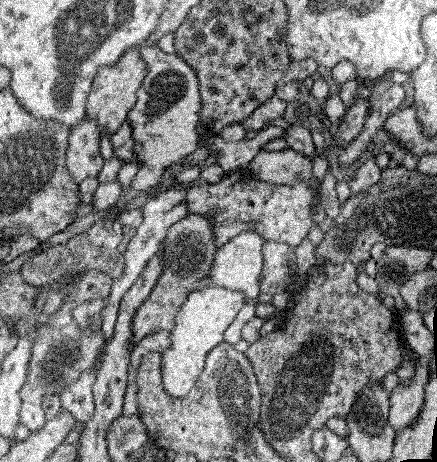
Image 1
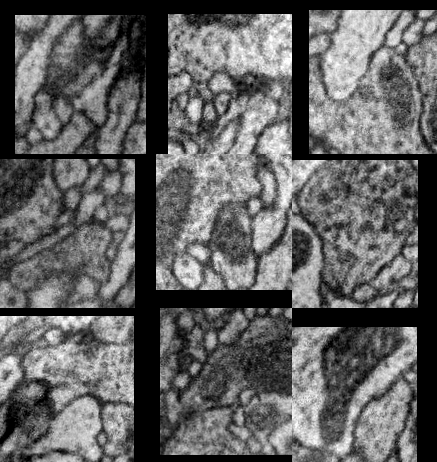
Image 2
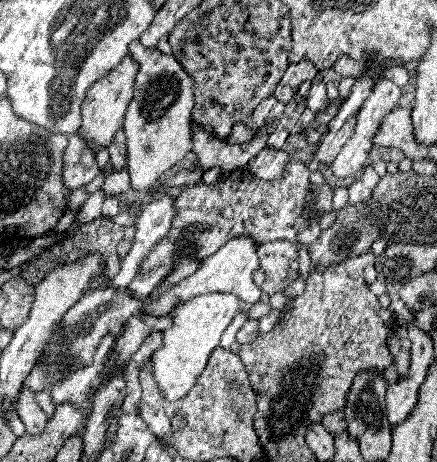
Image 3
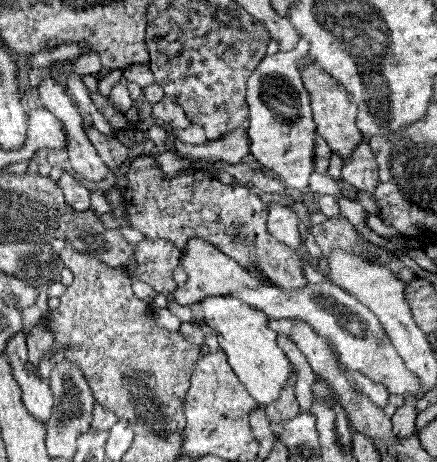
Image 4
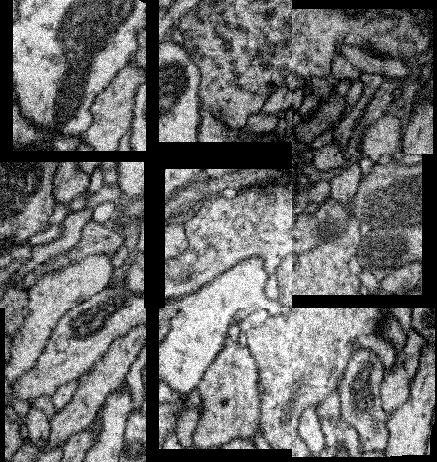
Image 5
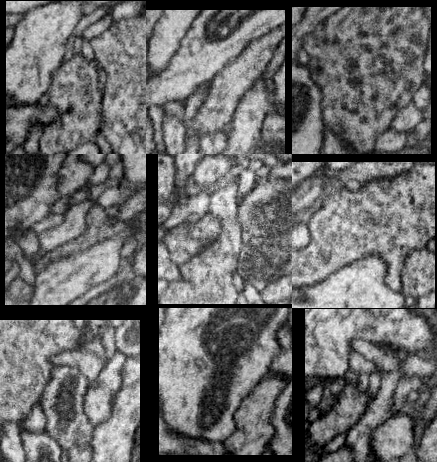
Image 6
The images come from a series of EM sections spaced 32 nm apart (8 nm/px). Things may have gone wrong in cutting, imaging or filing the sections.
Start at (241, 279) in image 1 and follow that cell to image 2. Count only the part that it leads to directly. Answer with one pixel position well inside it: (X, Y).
(77, 430)

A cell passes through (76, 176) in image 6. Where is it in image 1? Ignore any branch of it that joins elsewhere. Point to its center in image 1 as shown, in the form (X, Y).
(84, 160)

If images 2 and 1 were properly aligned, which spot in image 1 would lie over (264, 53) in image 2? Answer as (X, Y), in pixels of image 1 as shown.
(388, 39)

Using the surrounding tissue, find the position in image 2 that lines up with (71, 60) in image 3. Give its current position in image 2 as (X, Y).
(342, 386)

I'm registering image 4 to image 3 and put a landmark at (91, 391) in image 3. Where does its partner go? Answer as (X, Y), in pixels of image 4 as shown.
(345, 391)

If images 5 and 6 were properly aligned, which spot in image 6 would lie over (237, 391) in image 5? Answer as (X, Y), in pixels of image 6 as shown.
(84, 98)

